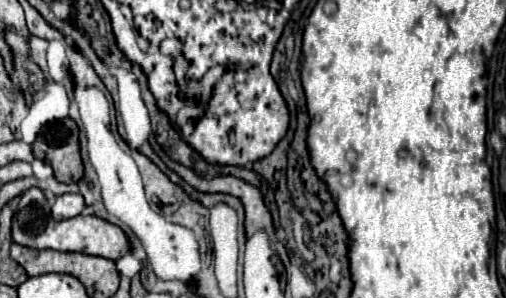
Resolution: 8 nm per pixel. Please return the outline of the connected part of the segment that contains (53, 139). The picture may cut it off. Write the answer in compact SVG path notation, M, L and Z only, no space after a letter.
M65 118L43 126L33 142L33 156L49 164L59 182L79 182L83 176L83 162L79 156L79 130L75 122Z

